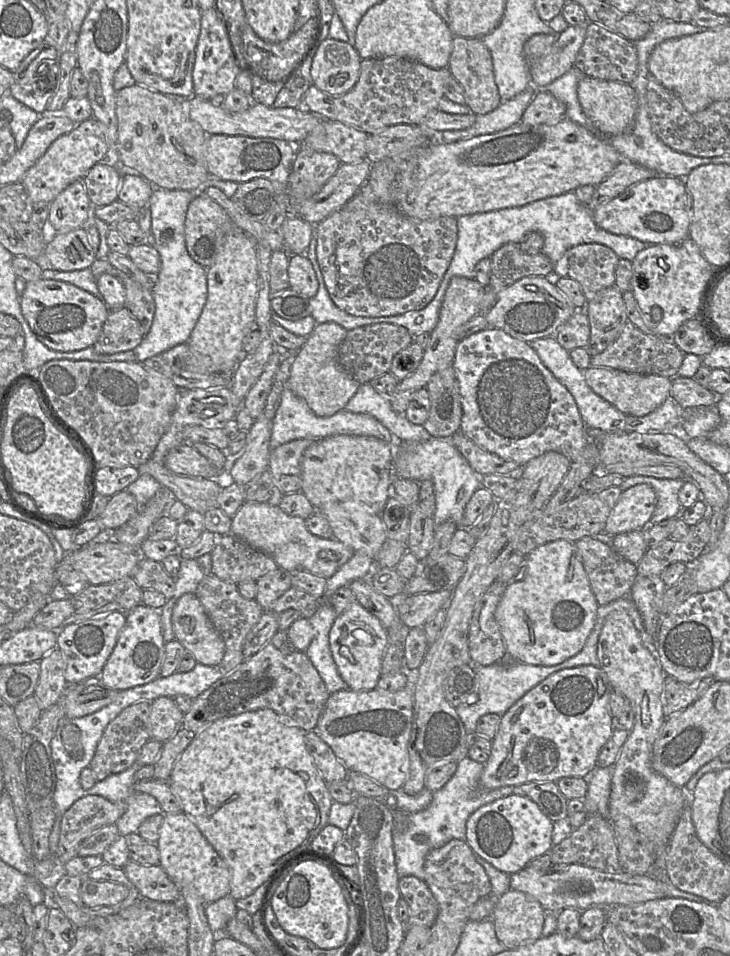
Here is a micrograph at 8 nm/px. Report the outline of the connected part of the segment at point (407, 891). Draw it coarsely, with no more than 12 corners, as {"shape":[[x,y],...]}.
{"shape":[[399,878],[406,931],[431,927],[439,906],[425,881]]}

